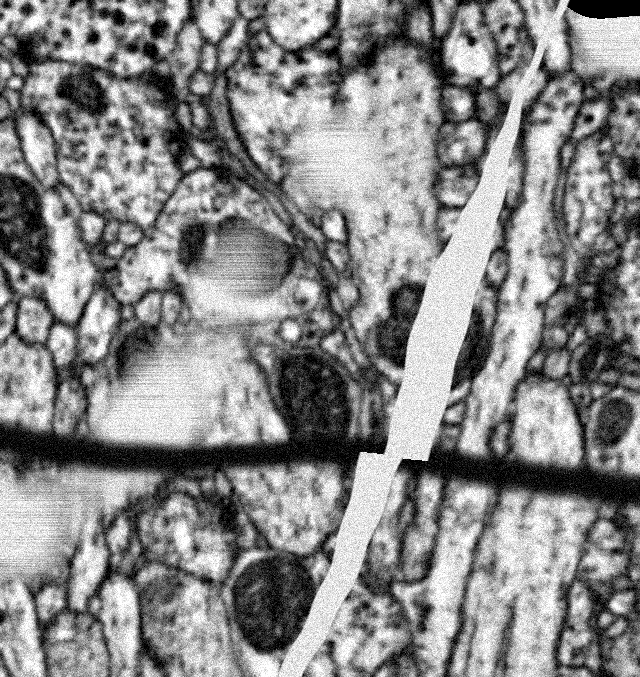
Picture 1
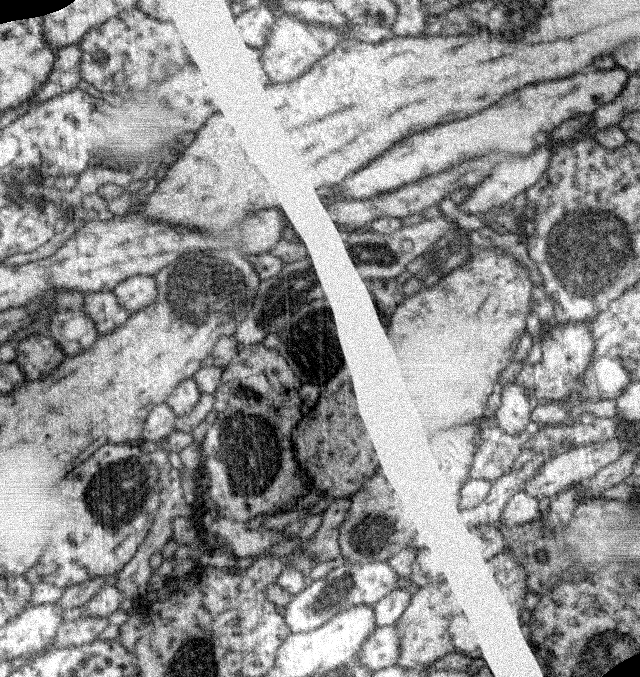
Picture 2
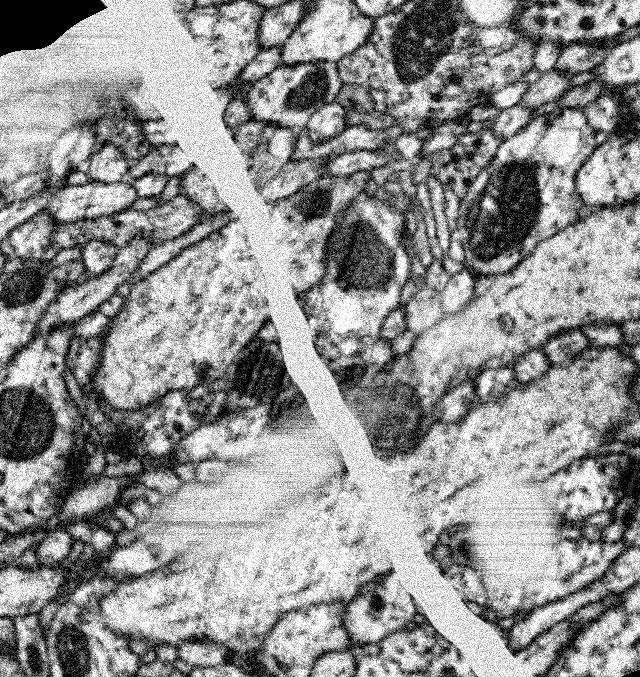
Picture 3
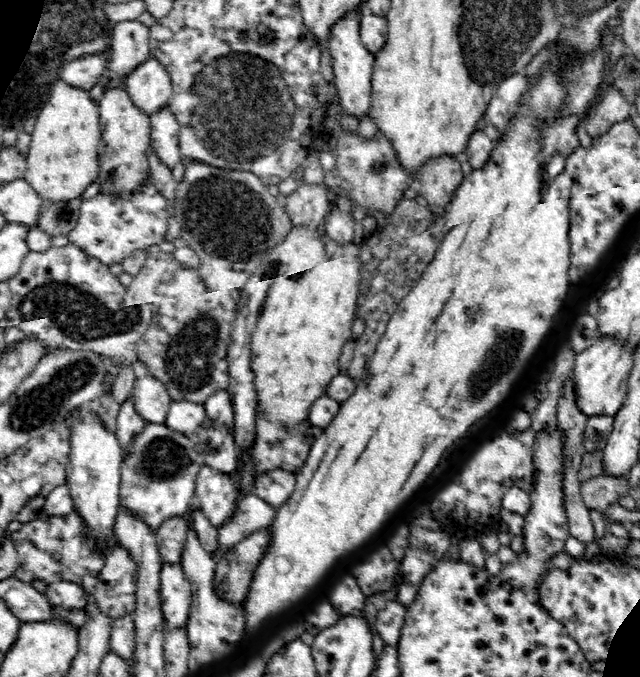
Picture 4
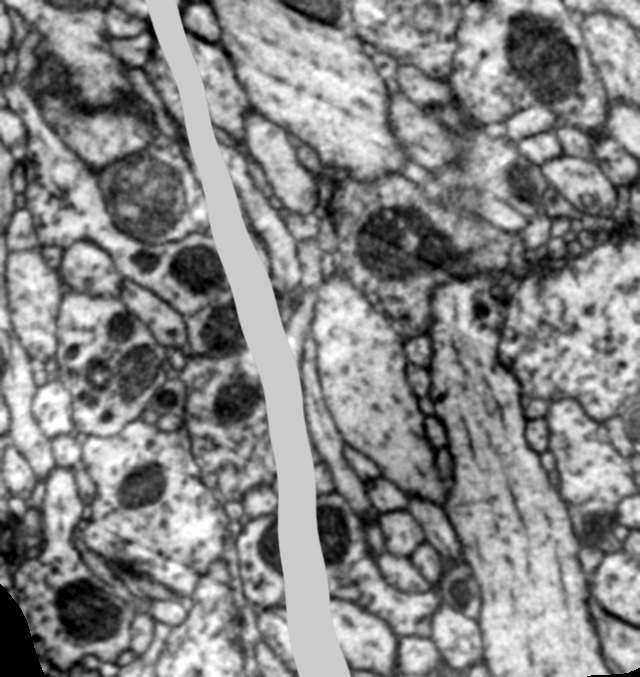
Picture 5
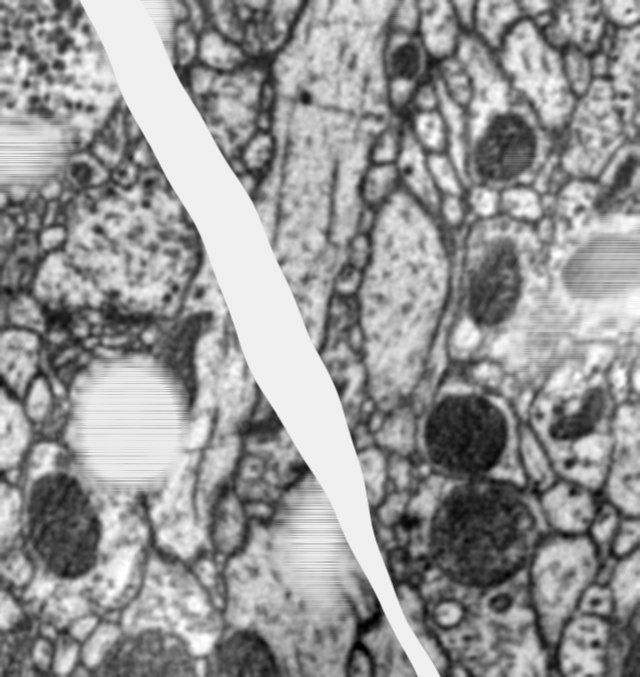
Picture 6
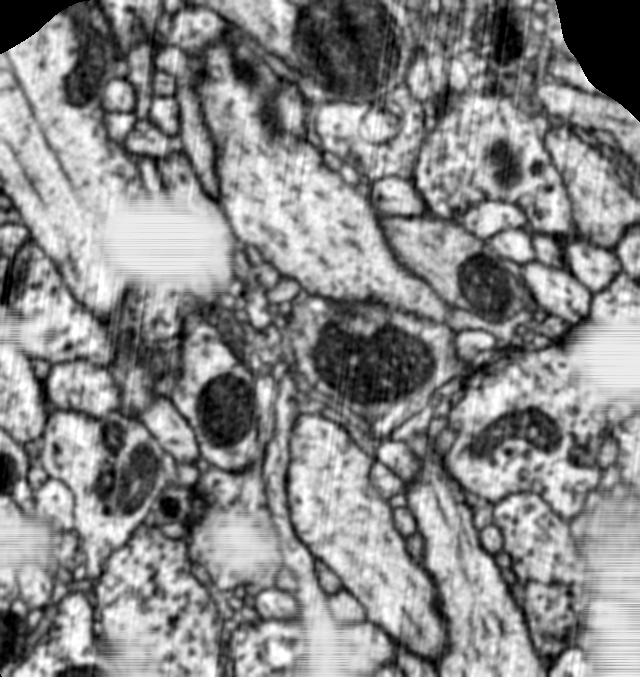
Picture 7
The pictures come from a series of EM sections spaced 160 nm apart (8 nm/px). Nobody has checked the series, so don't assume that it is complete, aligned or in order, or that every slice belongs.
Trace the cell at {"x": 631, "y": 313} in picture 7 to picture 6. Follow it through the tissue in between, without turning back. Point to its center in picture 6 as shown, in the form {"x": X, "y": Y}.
{"x": 15, "y": 352}

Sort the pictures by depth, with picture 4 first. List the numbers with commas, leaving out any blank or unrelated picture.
4, 6, 5, 7, 1, 2, 3

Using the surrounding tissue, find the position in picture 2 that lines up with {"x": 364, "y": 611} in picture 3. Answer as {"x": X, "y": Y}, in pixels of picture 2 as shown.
{"x": 182, "y": 114}

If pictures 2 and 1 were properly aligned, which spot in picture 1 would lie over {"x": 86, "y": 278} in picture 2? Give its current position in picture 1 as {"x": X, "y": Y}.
{"x": 522, "y": 229}

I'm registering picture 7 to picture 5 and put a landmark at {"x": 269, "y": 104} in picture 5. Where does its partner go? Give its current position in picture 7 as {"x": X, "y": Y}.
{"x": 231, "y": 205}

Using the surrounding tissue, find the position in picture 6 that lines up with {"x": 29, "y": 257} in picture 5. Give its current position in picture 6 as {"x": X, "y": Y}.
{"x": 622, "y": 522}

